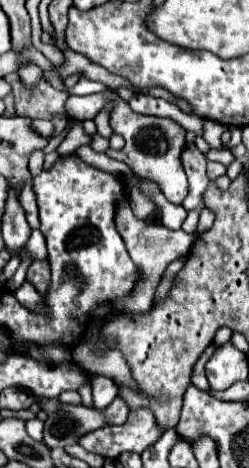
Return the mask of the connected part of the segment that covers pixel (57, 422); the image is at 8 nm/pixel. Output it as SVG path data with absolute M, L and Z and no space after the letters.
M37 398L41 410L47 412L47 420L45 420L45 428L43 428L43 444L47 448L65 448L65 446L73 446L79 442L79 438L83 434L89 434L91 430L99 430L103 426L109 424L123 424L127 420L129 408L121 398L115 398L105 410L97 410L97 408L87 408L83 404L73 406L73 404L63 404L59 402L59 398Z

